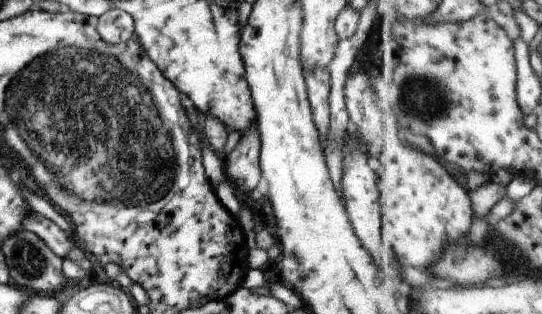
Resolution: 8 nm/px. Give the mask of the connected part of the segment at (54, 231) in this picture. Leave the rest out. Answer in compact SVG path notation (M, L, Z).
M32 210L22 218L21 228L36 234L58 258L63 259L68 250L74 247L72 239L68 238L62 229Z

